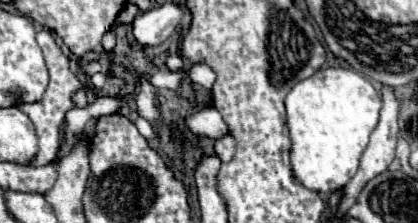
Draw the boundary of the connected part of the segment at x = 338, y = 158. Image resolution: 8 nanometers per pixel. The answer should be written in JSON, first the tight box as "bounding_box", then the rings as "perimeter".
{"bounding_box":[286,68,382,194],"perimeter":[[[322,68],[298,82],[286,96],[290,128],[290,164],[294,178],[316,192],[332,194],[352,180],[360,156],[378,124],[382,100],[372,82],[350,68]]]}

